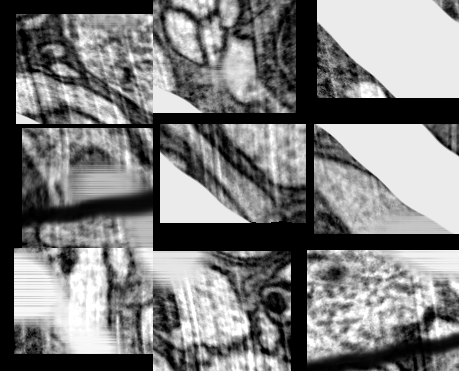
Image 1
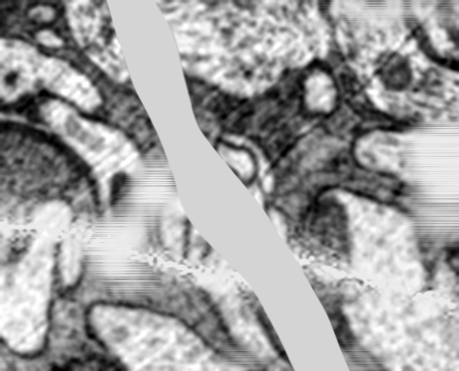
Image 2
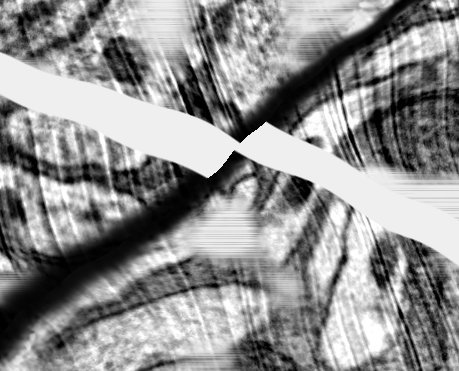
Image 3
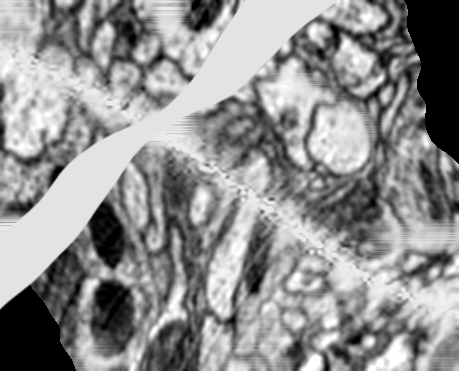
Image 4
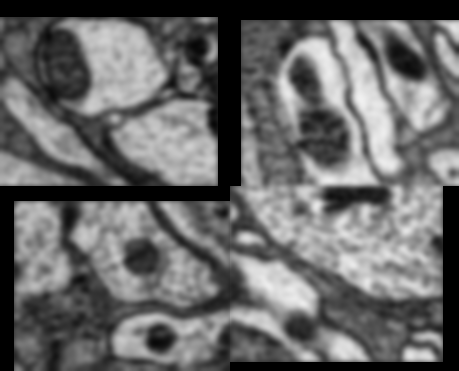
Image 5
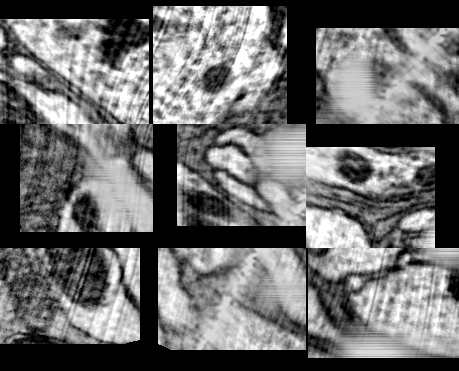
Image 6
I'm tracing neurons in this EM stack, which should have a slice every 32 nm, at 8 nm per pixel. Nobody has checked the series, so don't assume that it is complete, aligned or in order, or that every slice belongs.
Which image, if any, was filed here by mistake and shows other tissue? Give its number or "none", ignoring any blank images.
4

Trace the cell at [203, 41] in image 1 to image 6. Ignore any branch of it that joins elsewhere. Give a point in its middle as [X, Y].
[274, 192]

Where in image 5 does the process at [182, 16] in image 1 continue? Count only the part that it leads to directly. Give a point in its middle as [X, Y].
[448, 57]

